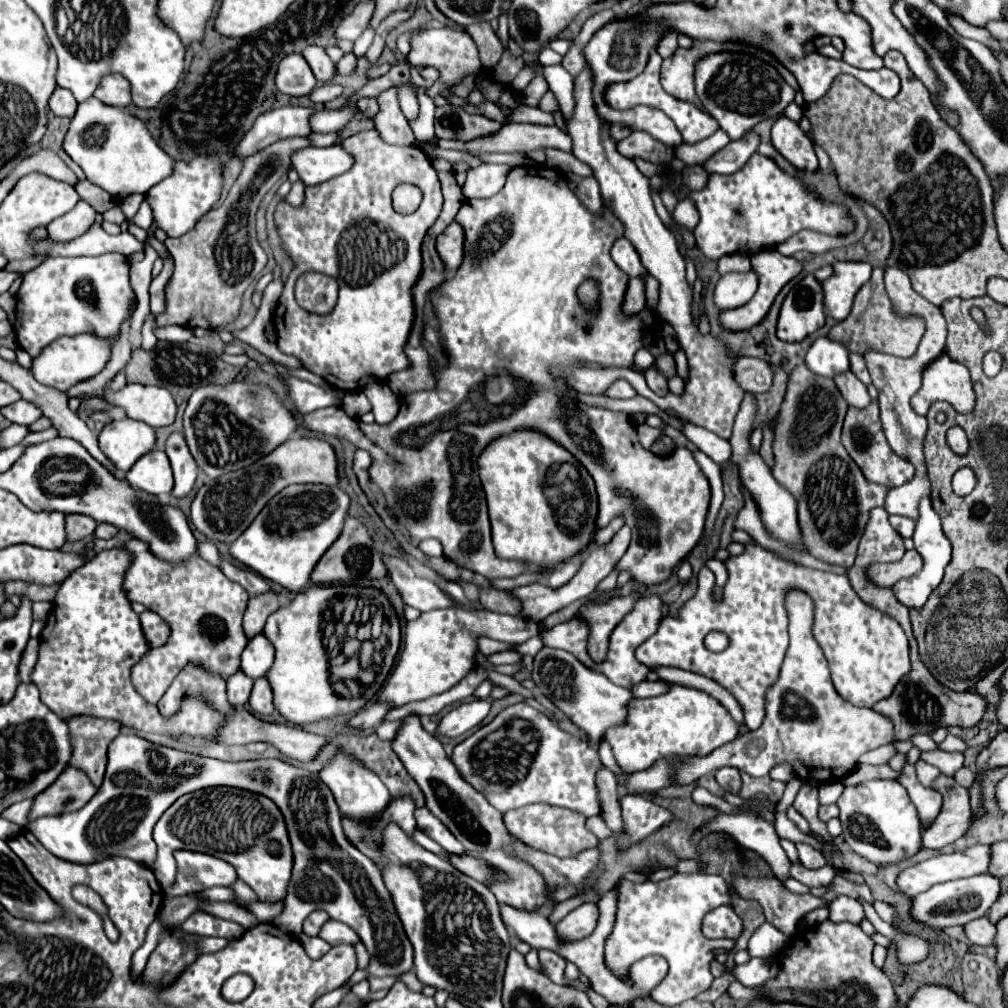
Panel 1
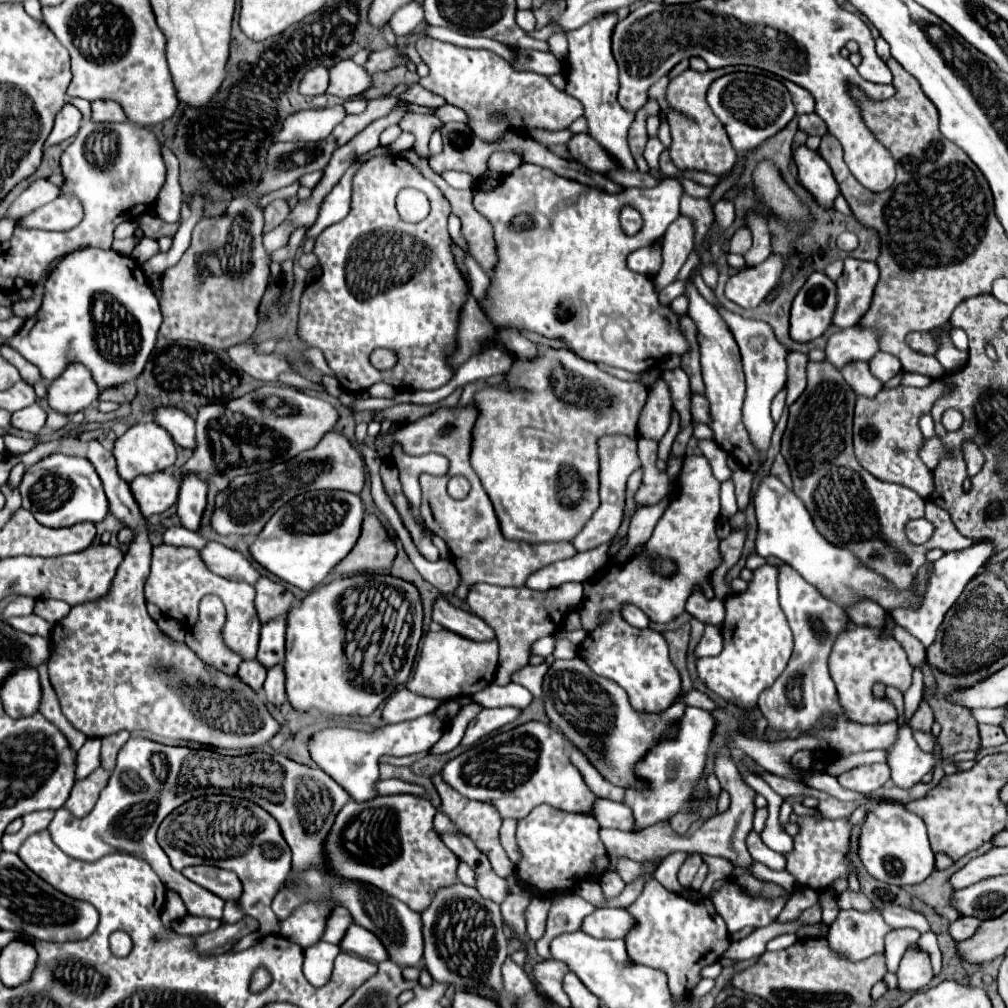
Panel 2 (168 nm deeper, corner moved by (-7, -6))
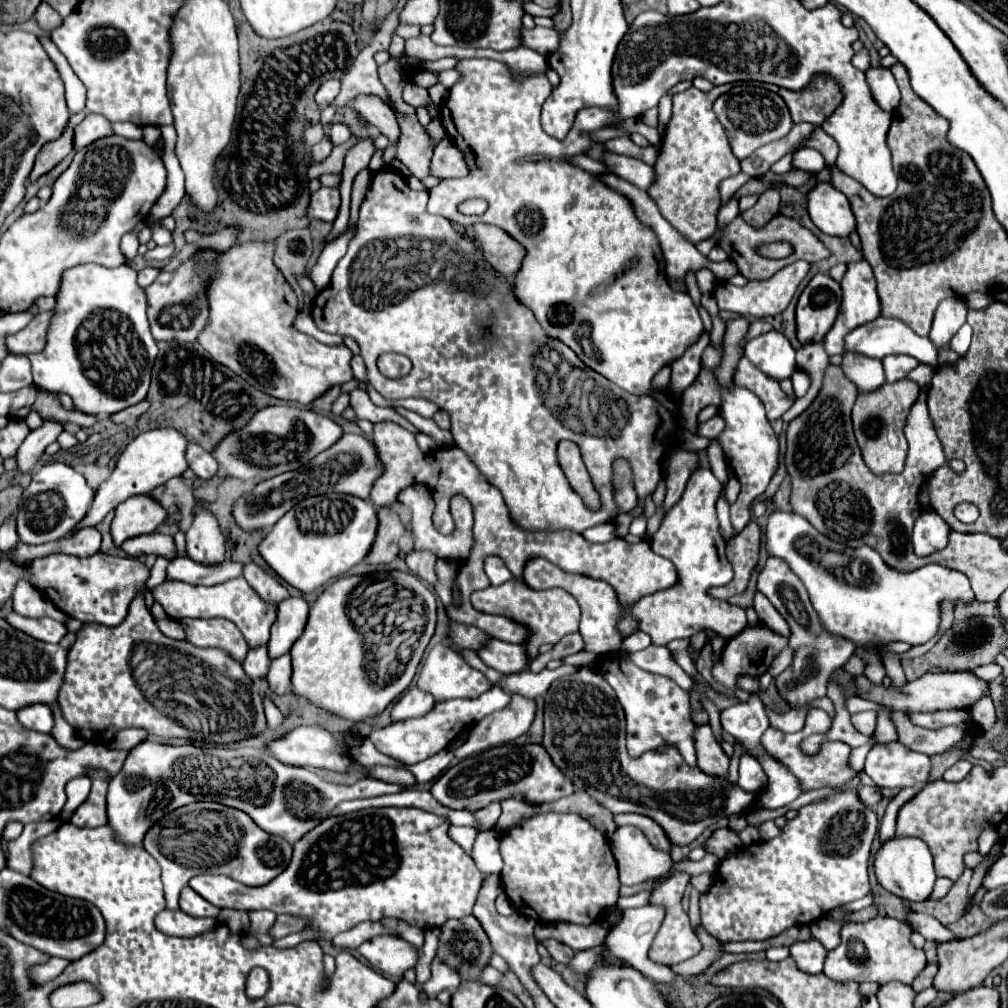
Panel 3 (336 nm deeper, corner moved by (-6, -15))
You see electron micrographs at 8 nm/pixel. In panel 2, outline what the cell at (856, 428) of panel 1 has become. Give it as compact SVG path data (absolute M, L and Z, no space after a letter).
M942 378L932 380L926 388L908 388L896 386L892 390L880 390L874 398L858 396L856 412L854 412L854 454L858 462L878 480L902 484L922 498L930 496L934 488L932 472L920 462L920 446L922 446L922 432L918 426L920 416L928 414L936 402L948 394L952 386L948 386Z

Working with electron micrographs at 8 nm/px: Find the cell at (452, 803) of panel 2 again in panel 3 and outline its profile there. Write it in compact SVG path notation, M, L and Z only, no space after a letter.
M491 803L491 805L487 805L485 809L475 811L475 815L477 815L479 823L481 823L479 831L489 831L489 829L495 827L495 823L497 823L497 819L499 819L499 815L501 815L501 805L499 805L499 803Z

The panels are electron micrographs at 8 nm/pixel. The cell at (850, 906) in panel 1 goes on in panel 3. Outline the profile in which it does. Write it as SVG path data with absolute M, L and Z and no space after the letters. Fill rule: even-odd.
M875 917L867 923L847 923L841 929L841 943L833 951L827 953L823 973L837 983L869 981L869 983L883 985L889 981L901 981L901 983L911 985L913 979L921 973L921 969L927 963L925 953L911 945L911 941L909 941L911 933L913 931L907 923L891 919L891 917ZM901 935L907 935L907 943L901 939ZM857 941L861 941L865 945L865 951L867 951L865 961L851 959L853 957L853 943L857 943Z

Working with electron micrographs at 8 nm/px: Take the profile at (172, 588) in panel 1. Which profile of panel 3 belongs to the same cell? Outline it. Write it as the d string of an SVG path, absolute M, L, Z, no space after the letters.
M243 577L229 579L227 583L219 583L213 587L197 587L197 585L189 585L189 583L167 581L153 589L153 597L155 597L155 601L159 601L163 605L165 613L173 619L183 619L183 617L225 617L225 619L231 619L243 633L249 647L267 645L269 629L277 617L277 605L271 605L271 603L259 599L259 595L247 585L247 581Z

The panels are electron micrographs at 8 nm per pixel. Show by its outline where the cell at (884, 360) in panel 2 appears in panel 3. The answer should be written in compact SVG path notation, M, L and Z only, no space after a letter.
M889 355L887 359L883 359L885 377L889 383L895 383L895 381L907 377L907 373L911 369L915 369L917 365L919 365L919 361L911 359L911 355Z

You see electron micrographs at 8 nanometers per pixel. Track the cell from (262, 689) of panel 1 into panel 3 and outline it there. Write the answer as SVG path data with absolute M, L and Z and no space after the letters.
M289 653L271 661L267 679L269 679L271 689L277 695L283 695L291 687L291 657L289 657Z

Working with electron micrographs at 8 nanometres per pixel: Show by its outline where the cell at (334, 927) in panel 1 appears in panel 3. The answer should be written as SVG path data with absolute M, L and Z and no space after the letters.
M389 935L365 941L359 947L359 953L371 963L373 969L393 977L403 977L403 973L415 967L419 961L417 947L399 937L389 937Z

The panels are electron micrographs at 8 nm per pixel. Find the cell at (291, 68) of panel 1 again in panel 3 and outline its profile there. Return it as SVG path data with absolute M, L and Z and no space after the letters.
M331 79L331 81L327 81L327 83L323 83L323 85L319 87L319 91L317 91L317 95L315 95L315 101L317 101L321 107L327 107L327 105L331 105L333 99L339 95L339 89L341 89L341 81Z

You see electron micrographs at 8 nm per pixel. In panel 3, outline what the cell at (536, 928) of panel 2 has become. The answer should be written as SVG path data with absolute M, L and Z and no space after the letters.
M545 939L543 945L547 947L549 955L551 955L557 963L563 963L563 965L567 965L567 963L573 959L573 955L575 955L575 951L573 951L571 947L567 947L567 945L563 945L563 943L555 941L555 939Z

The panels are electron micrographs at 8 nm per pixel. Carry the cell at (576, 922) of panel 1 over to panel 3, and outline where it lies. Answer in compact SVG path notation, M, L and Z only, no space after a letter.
M651 903L645 905L645 907L637 907L637 909L625 909L623 921L607 933L605 945L609 947L611 955L627 961L637 971L643 971L643 975L647 975L655 981L661 981L661 983L671 983L675 979L675 973L669 967L659 967L657 963L651 963L651 959L647 955L649 947L653 943L653 937L657 935L663 919L665 919L665 907L657 907L657 905L651 905Z

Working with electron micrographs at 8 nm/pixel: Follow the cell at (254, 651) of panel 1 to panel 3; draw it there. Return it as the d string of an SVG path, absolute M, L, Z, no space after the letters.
M287 597L283 603L279 603L277 621L271 627L271 639L267 643L271 659L291 649L295 639L303 633L307 615L309 615L309 605L303 597Z

